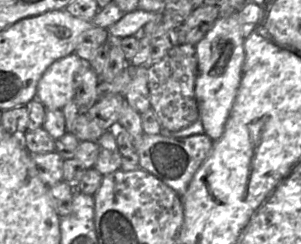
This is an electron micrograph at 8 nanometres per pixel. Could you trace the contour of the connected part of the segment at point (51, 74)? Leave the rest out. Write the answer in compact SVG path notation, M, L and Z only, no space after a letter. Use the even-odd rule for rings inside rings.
M75 53L56 60L40 78L36 98L47 110L62 109L74 98L77 77L86 64Z

